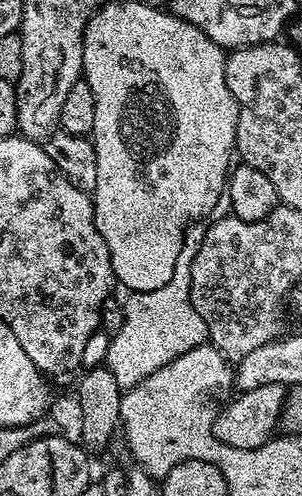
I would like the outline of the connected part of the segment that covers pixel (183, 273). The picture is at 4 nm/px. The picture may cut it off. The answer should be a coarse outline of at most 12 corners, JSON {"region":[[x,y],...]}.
{"region":[[198,243],[165,286],[134,293],[105,366],[126,390],[208,339]]}

